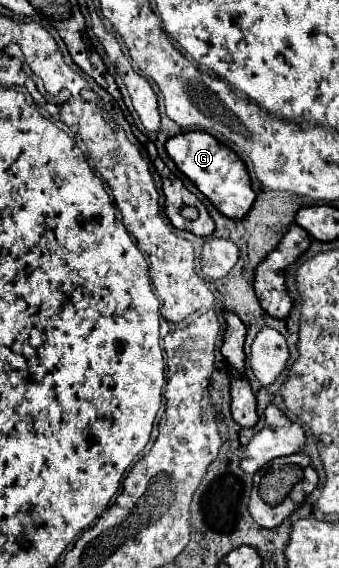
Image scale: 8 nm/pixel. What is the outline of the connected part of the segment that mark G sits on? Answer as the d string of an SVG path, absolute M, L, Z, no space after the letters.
M188 131L188 133L174 135L166 141L166 151L170 159L178 165L178 169L198 187L202 195L206 195L212 201L212 205L220 213L224 213L226 217L242 219L250 211L256 195L250 187L250 177L244 161L232 149L216 141L210 133Z

